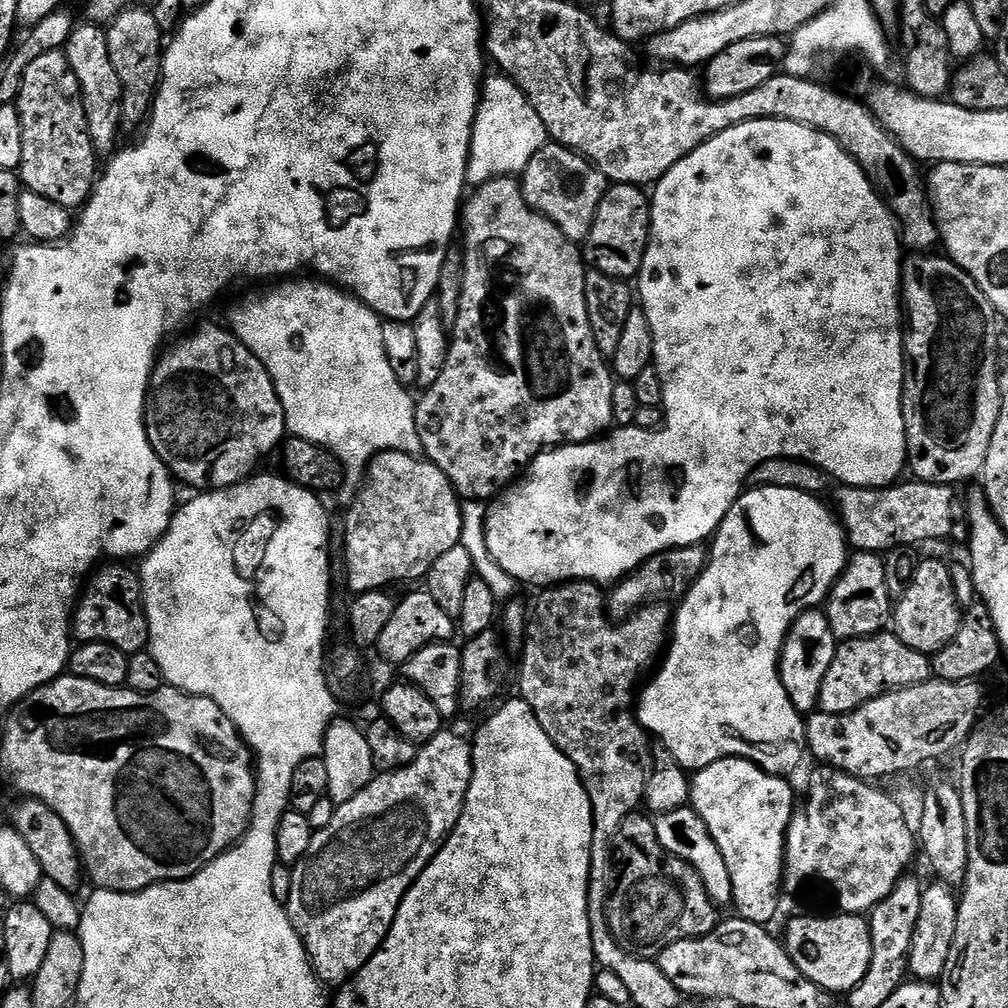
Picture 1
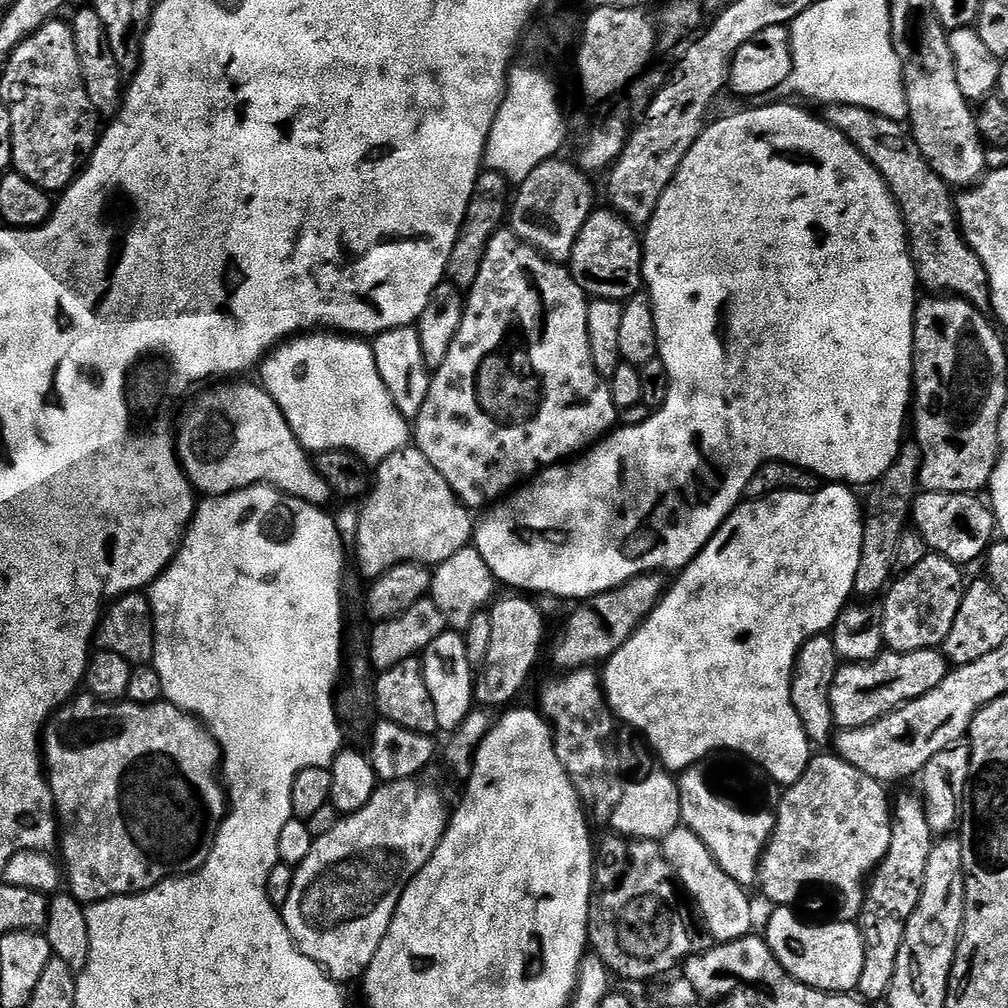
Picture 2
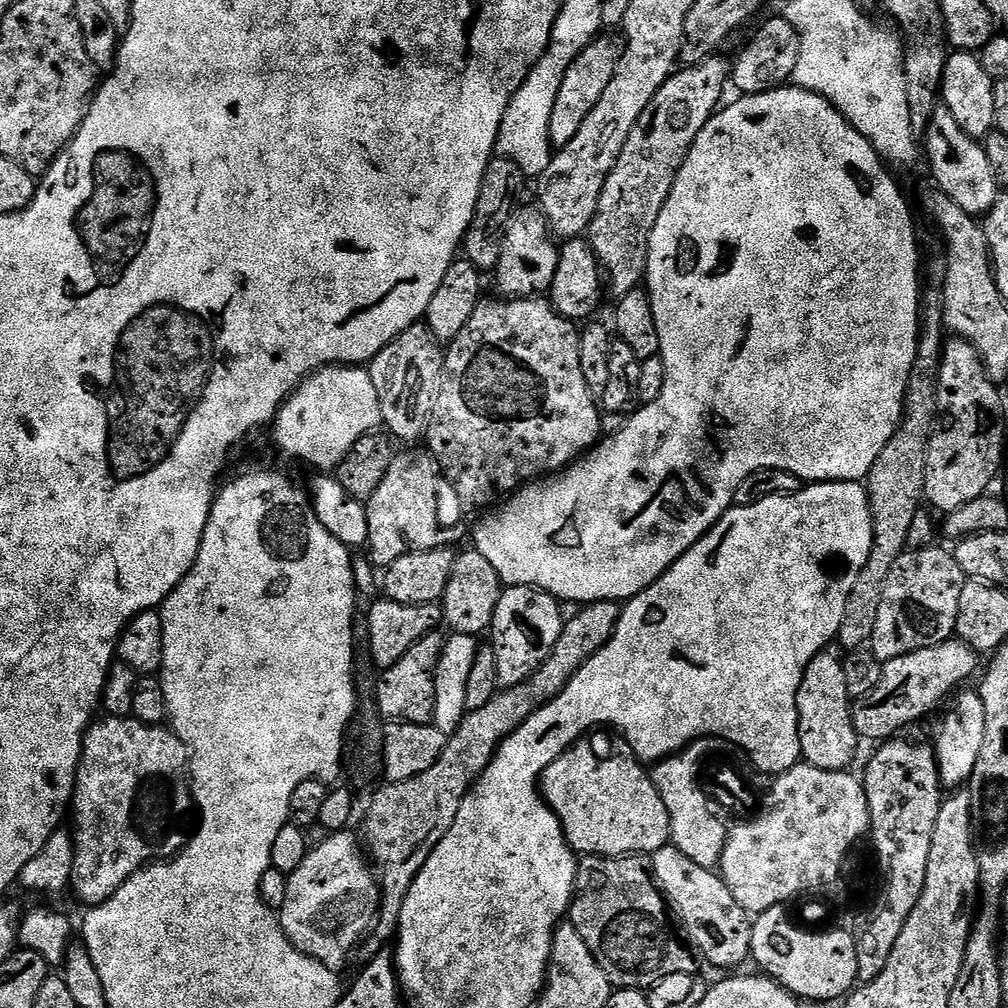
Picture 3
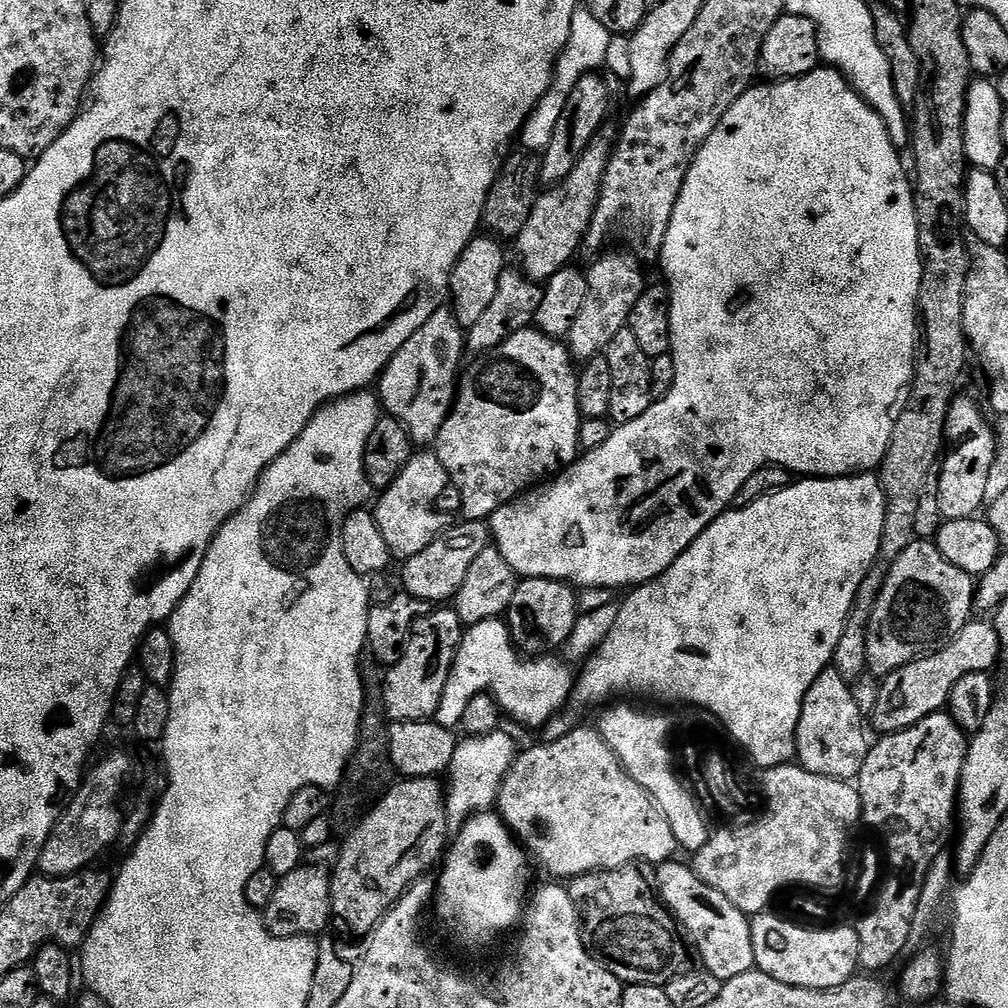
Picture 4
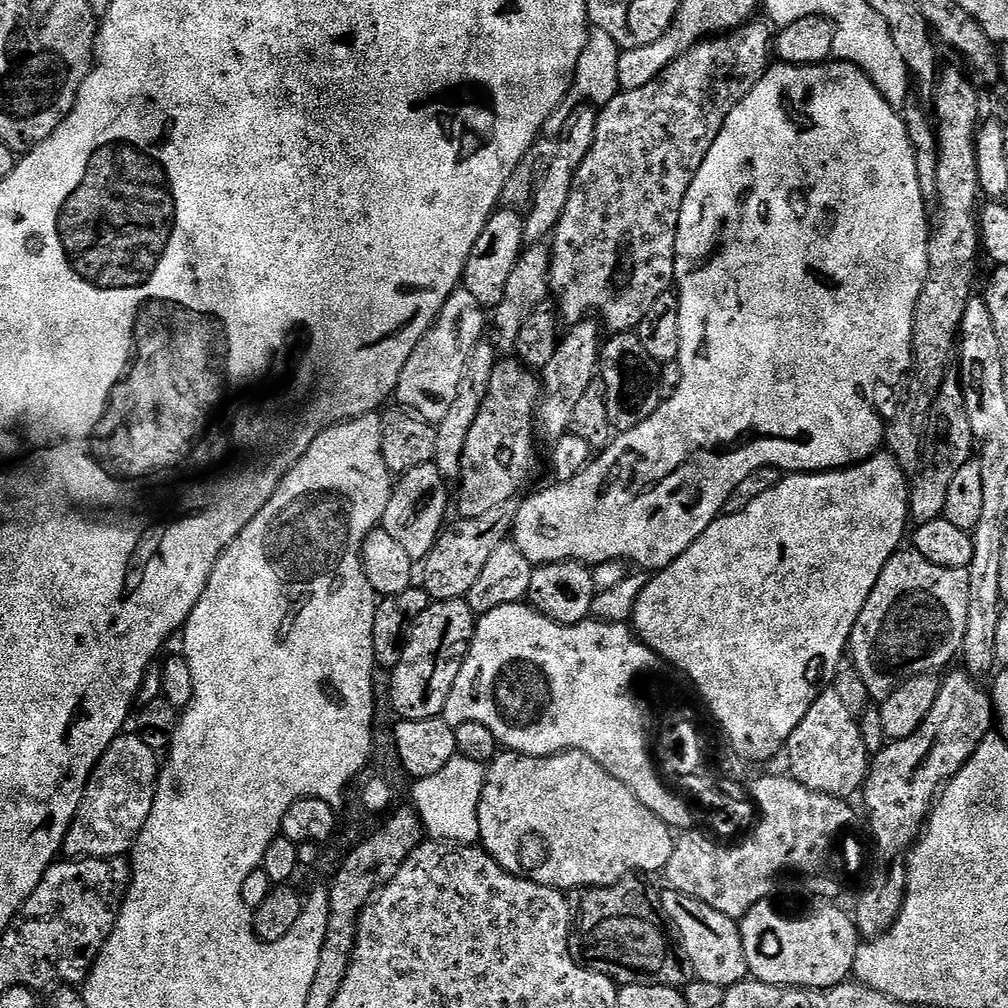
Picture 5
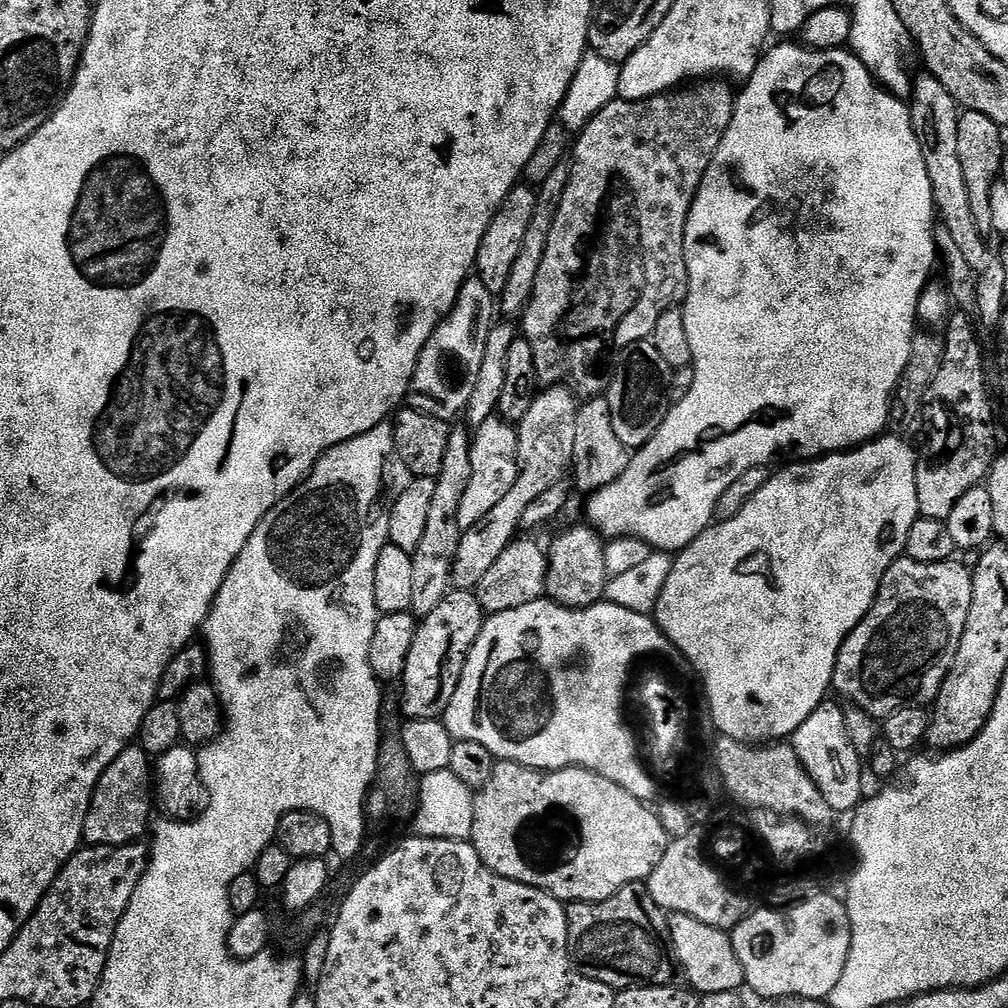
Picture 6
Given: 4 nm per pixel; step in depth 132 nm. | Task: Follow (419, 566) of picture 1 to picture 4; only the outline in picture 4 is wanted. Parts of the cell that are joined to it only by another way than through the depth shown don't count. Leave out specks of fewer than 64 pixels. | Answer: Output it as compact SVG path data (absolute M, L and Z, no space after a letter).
M420 450L412 455L410 462L406 462L402 474L398 474L393 484L379 493L380 501L374 507L376 525L382 530L382 538L386 538L386 546L390 546L397 561L403 562L414 554L422 554L422 550L426 550L426 546L449 527L450 520L436 509L436 503L449 488L448 475L435 451Z

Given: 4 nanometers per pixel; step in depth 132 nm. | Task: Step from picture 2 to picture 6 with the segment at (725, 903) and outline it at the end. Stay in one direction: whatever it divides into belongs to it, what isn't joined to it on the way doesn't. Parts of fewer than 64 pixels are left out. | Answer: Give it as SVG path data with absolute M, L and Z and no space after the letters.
M674 912L668 916L668 937L672 940L672 950L676 953L676 962L682 969L683 979L685 976L689 980L687 983L697 993L722 994L722 990L735 992L745 987L742 962L738 962L738 954L732 945L732 937L725 929L706 926L706 922L698 922L698 918L690 918L686 914Z

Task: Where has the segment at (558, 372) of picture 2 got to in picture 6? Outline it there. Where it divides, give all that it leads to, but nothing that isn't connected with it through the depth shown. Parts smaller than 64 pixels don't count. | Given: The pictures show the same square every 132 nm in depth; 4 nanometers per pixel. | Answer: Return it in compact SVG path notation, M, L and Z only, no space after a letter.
M491 418L474 430L470 450L470 482L466 494L462 494L462 506L458 506L458 526L461 530L475 526L481 518L486 518L518 478L519 464L516 462L517 429L507 420Z

